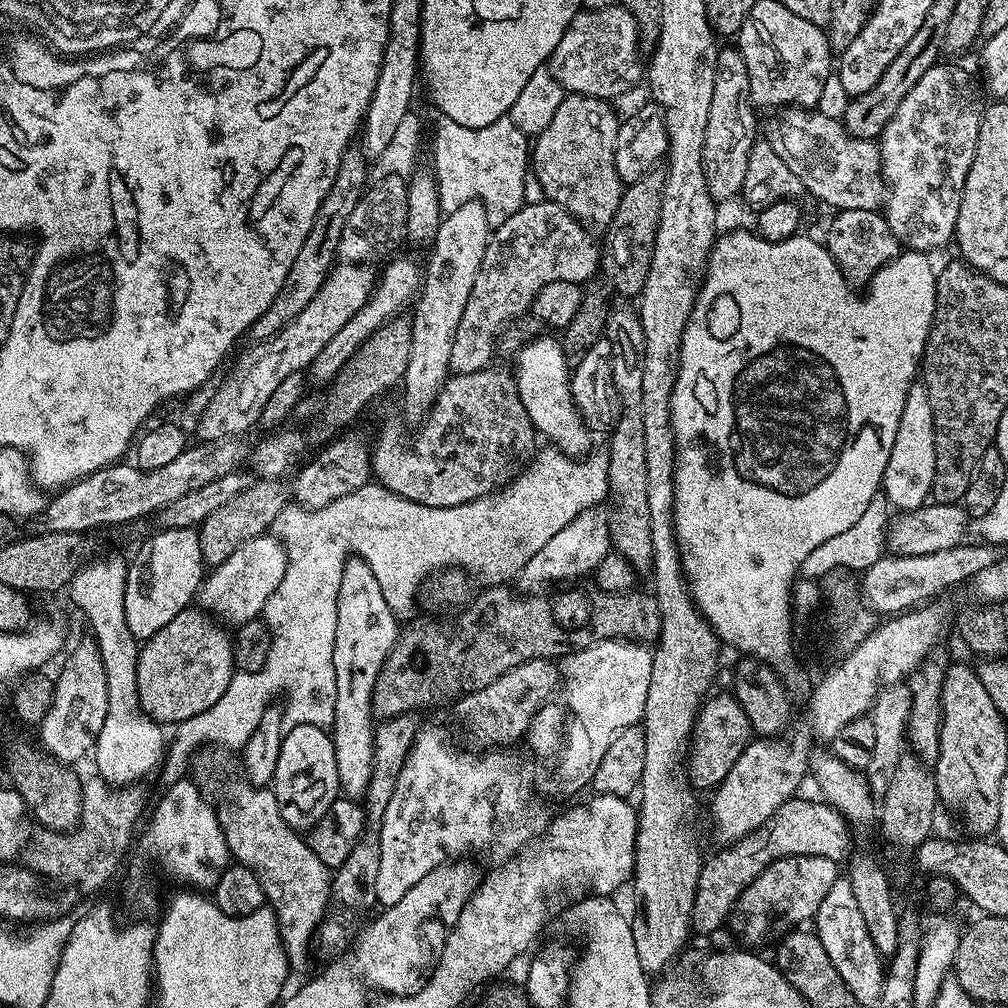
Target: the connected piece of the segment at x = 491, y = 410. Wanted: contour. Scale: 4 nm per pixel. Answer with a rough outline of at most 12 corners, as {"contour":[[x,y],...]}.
{"contour":[[449,375],[375,483],[432,507],[491,497],[538,433],[515,379]]}

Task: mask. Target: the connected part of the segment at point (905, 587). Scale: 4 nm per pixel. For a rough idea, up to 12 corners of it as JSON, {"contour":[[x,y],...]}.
{"contour":[[961,542],[884,554],[862,572],[863,603],[906,612],[971,581],[1002,552]]}

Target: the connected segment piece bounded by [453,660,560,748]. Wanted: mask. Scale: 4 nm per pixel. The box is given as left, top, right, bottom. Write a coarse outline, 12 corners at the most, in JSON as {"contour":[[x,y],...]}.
{"contour":[[531,660],[455,701],[480,748],[527,733],[559,667]]}

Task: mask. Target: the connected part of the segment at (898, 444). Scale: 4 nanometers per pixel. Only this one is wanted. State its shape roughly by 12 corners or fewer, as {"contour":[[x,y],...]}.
{"contour":[[914,382],[898,418],[882,493],[923,508],[934,482],[934,418]]}

